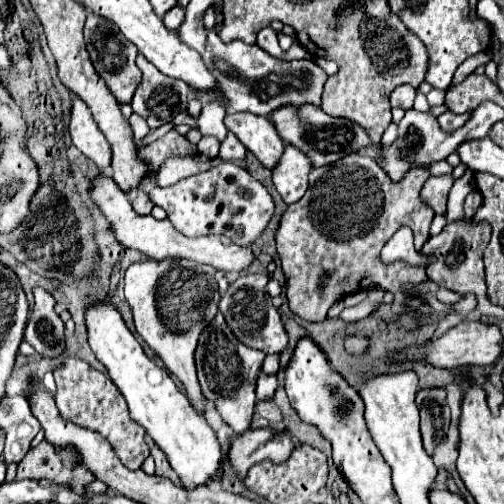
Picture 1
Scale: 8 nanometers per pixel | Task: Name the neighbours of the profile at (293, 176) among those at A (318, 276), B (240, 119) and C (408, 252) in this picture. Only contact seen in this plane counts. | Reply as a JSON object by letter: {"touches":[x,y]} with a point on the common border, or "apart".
{"A":{"touches":[306,188]},"B":{"touches":[279,157]},"C":"apart"}

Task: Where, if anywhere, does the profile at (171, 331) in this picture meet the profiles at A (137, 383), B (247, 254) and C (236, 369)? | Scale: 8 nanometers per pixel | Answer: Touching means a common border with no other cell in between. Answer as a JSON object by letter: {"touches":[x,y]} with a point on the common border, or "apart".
{"A":{"touches":[190,402]},"B":{"touches":[186,259]},"C":{"touches":[195,363]}}

